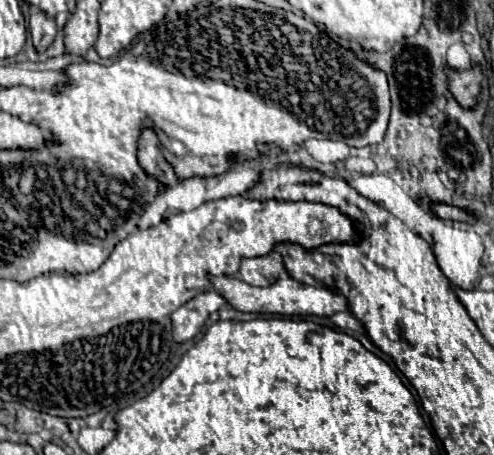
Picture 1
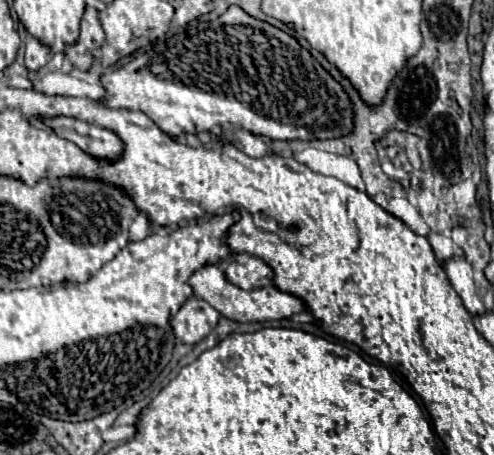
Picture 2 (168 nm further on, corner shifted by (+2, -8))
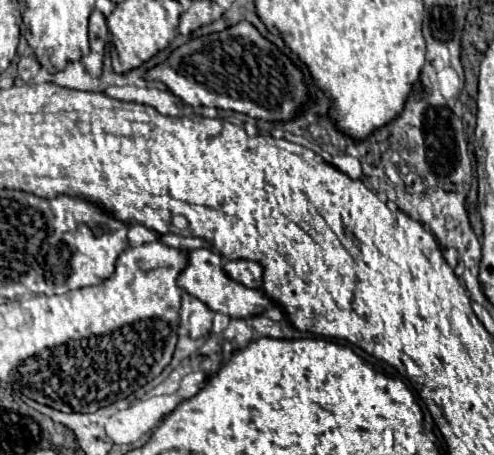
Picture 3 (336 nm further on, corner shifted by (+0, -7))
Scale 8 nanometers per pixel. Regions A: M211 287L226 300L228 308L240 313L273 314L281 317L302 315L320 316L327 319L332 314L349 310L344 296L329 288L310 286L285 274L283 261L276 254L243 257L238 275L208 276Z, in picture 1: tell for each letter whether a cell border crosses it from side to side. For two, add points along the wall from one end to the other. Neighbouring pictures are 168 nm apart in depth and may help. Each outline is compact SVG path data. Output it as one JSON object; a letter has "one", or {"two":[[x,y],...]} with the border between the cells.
{"A":{"two":[[284,273],[272,283],[264,286],[251,285],[237,276]]}}

